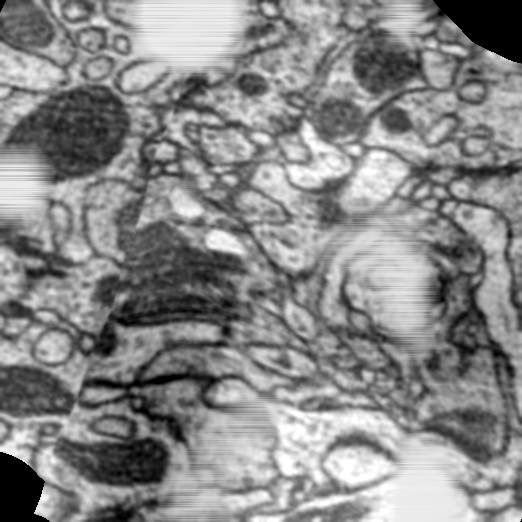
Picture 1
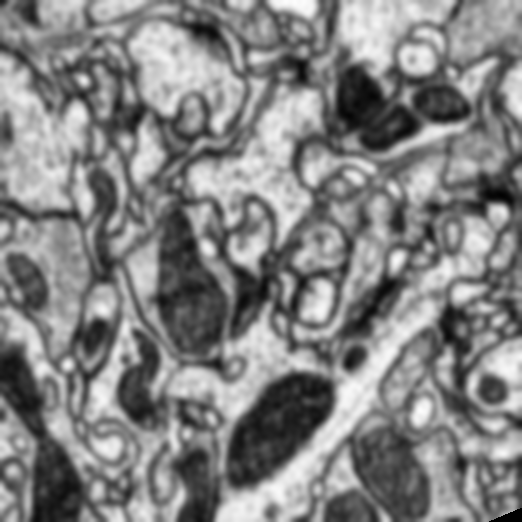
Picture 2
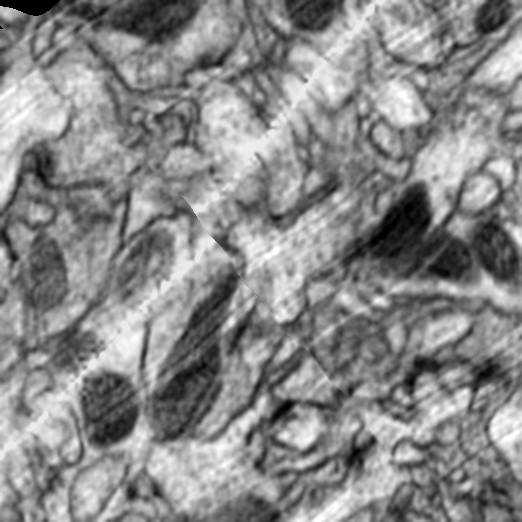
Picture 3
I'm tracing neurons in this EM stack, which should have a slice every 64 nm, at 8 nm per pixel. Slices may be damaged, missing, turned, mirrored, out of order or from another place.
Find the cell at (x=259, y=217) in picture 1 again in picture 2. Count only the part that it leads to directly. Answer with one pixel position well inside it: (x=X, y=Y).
(x=247, y=246)

